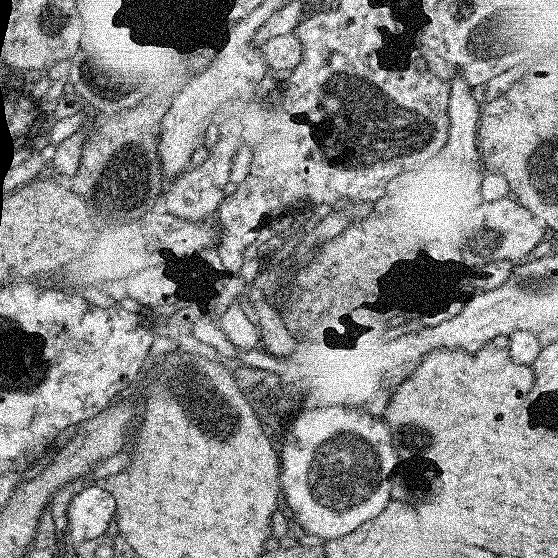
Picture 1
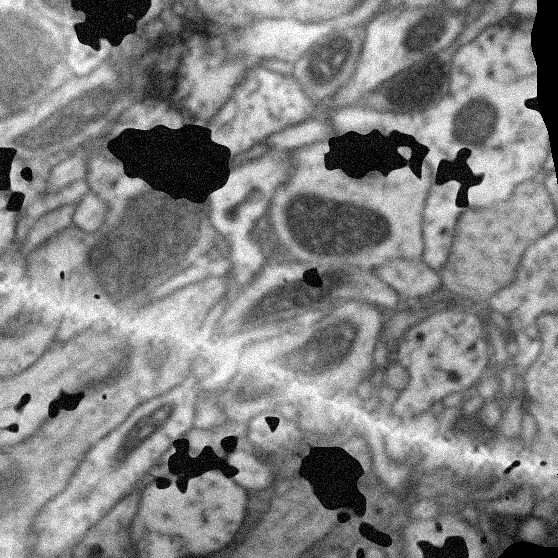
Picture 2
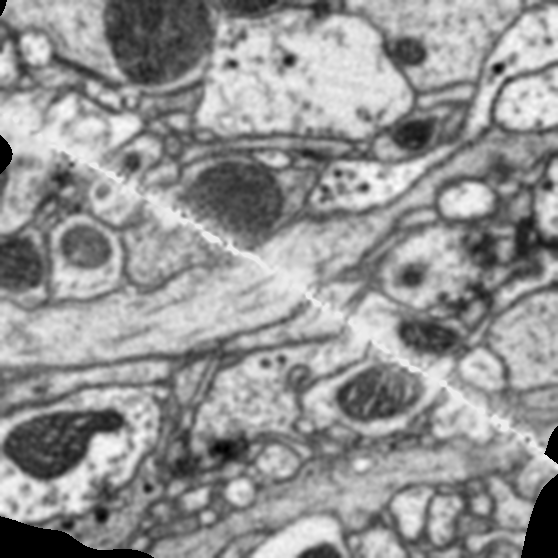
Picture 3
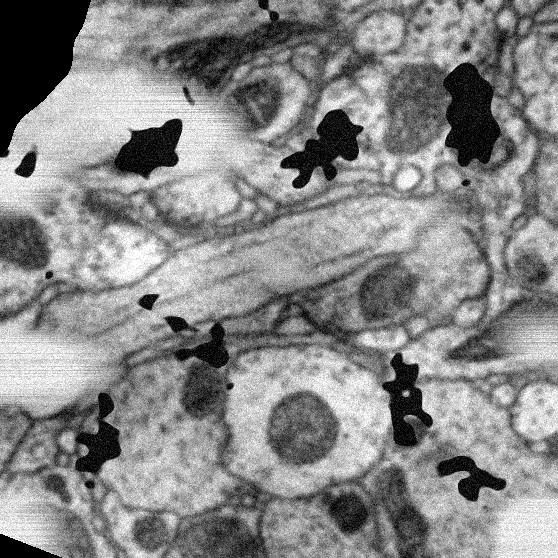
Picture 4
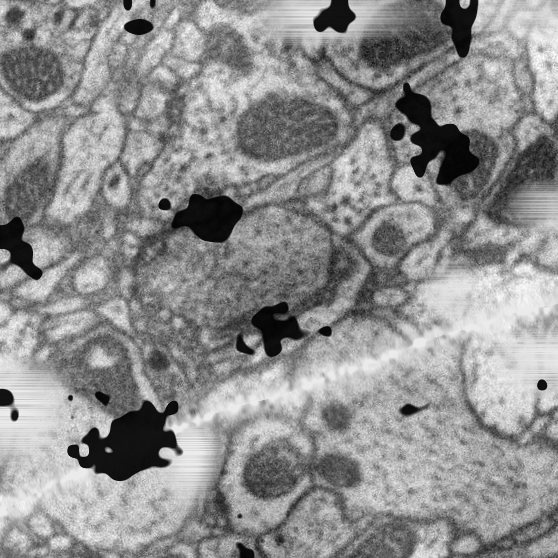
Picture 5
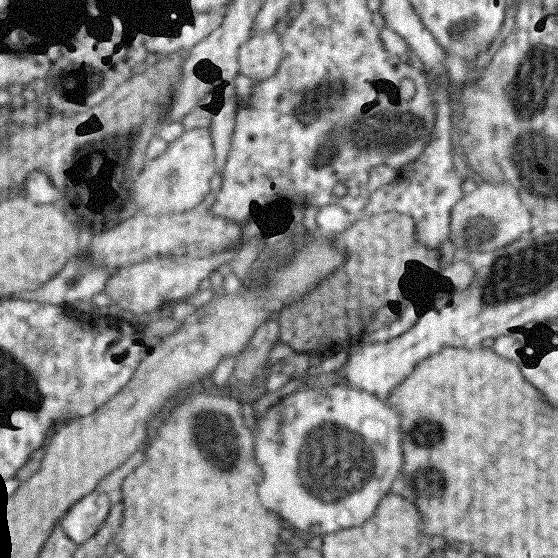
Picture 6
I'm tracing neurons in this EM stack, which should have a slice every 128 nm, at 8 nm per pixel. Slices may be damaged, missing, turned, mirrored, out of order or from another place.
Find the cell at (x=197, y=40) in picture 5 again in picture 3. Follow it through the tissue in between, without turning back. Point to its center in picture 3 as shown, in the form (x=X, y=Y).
(x=275, y=461)

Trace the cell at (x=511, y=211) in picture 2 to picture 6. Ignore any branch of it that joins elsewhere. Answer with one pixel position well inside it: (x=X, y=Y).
(x=17, y=248)

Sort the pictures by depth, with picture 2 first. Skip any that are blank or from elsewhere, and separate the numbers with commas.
2, 3, 4, 6, 1, 5

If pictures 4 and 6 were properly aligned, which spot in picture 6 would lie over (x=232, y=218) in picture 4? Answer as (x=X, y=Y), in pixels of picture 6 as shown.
(x=193, y=287)

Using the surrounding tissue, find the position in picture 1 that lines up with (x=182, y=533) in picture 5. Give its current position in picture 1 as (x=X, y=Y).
(x=245, y=547)

